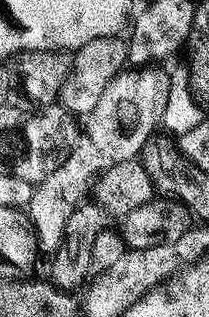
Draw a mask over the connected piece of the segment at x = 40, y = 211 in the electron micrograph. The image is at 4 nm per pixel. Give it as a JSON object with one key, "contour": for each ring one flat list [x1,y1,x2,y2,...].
{"contour":[[155,64,124,68,111,81,109,88,105,88,93,112,85,115,85,133,78,147,58,168,49,172,43,182,34,183,27,215,42,251,53,252,62,242,67,220,88,197,93,180,98,179,103,171,113,168,113,164,136,161,142,155,145,144,160,129,172,79,158,68]]}

